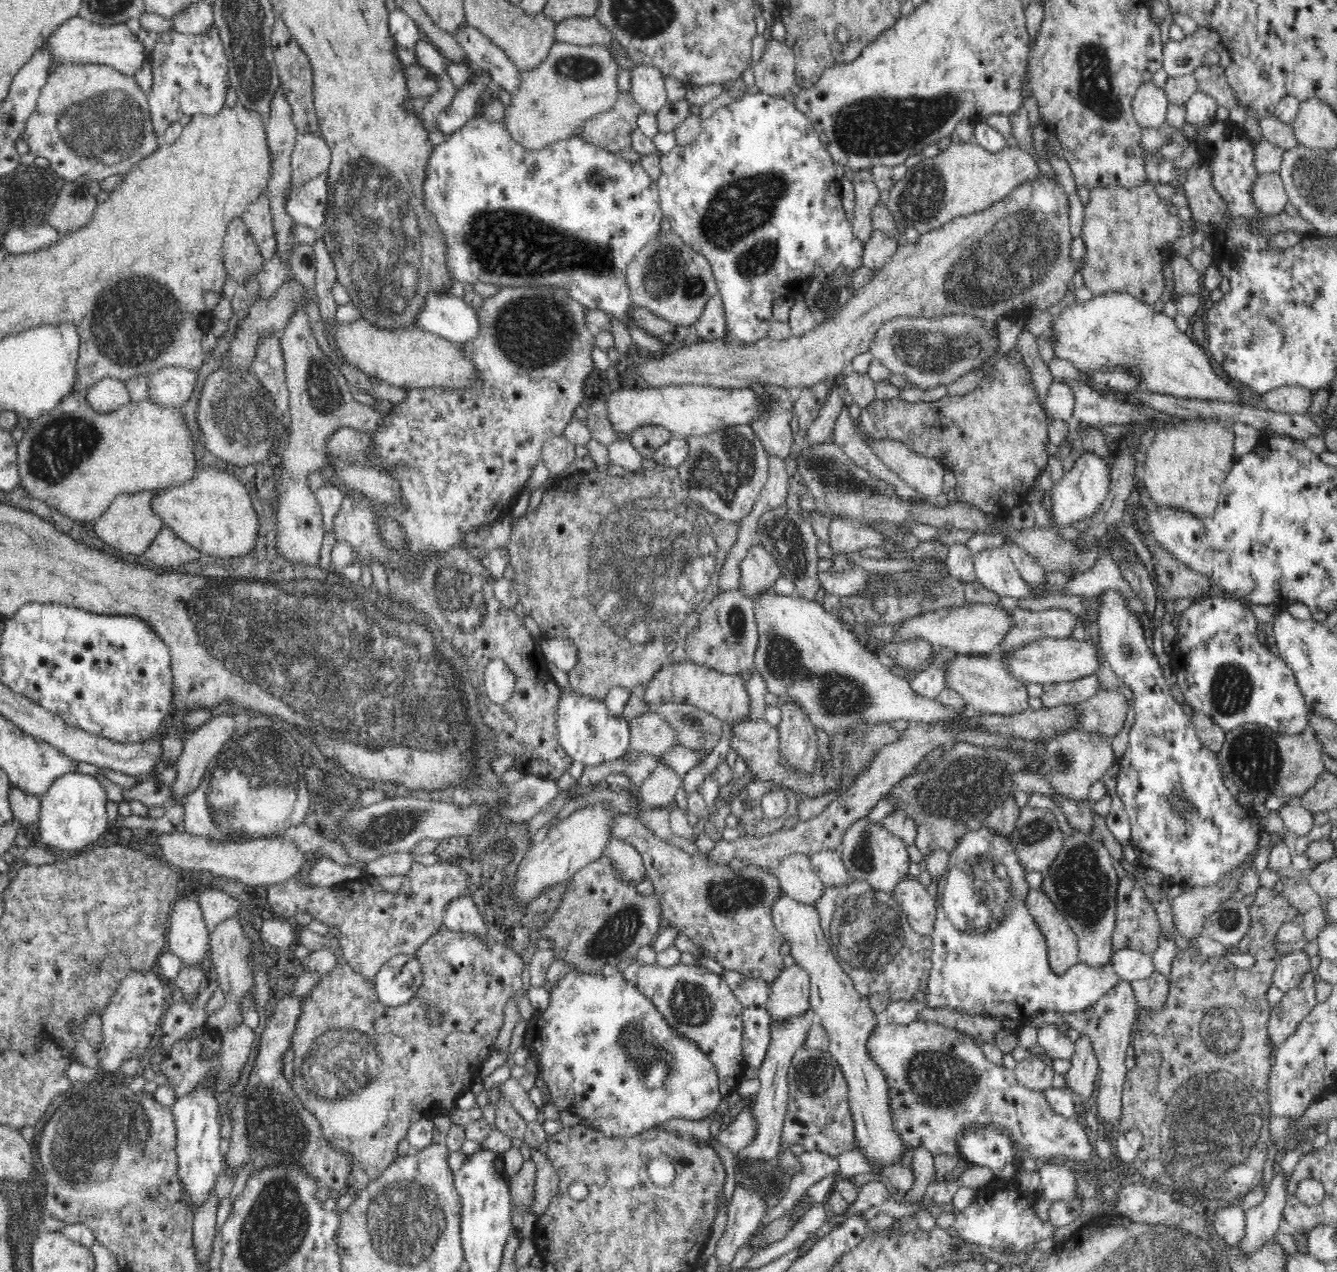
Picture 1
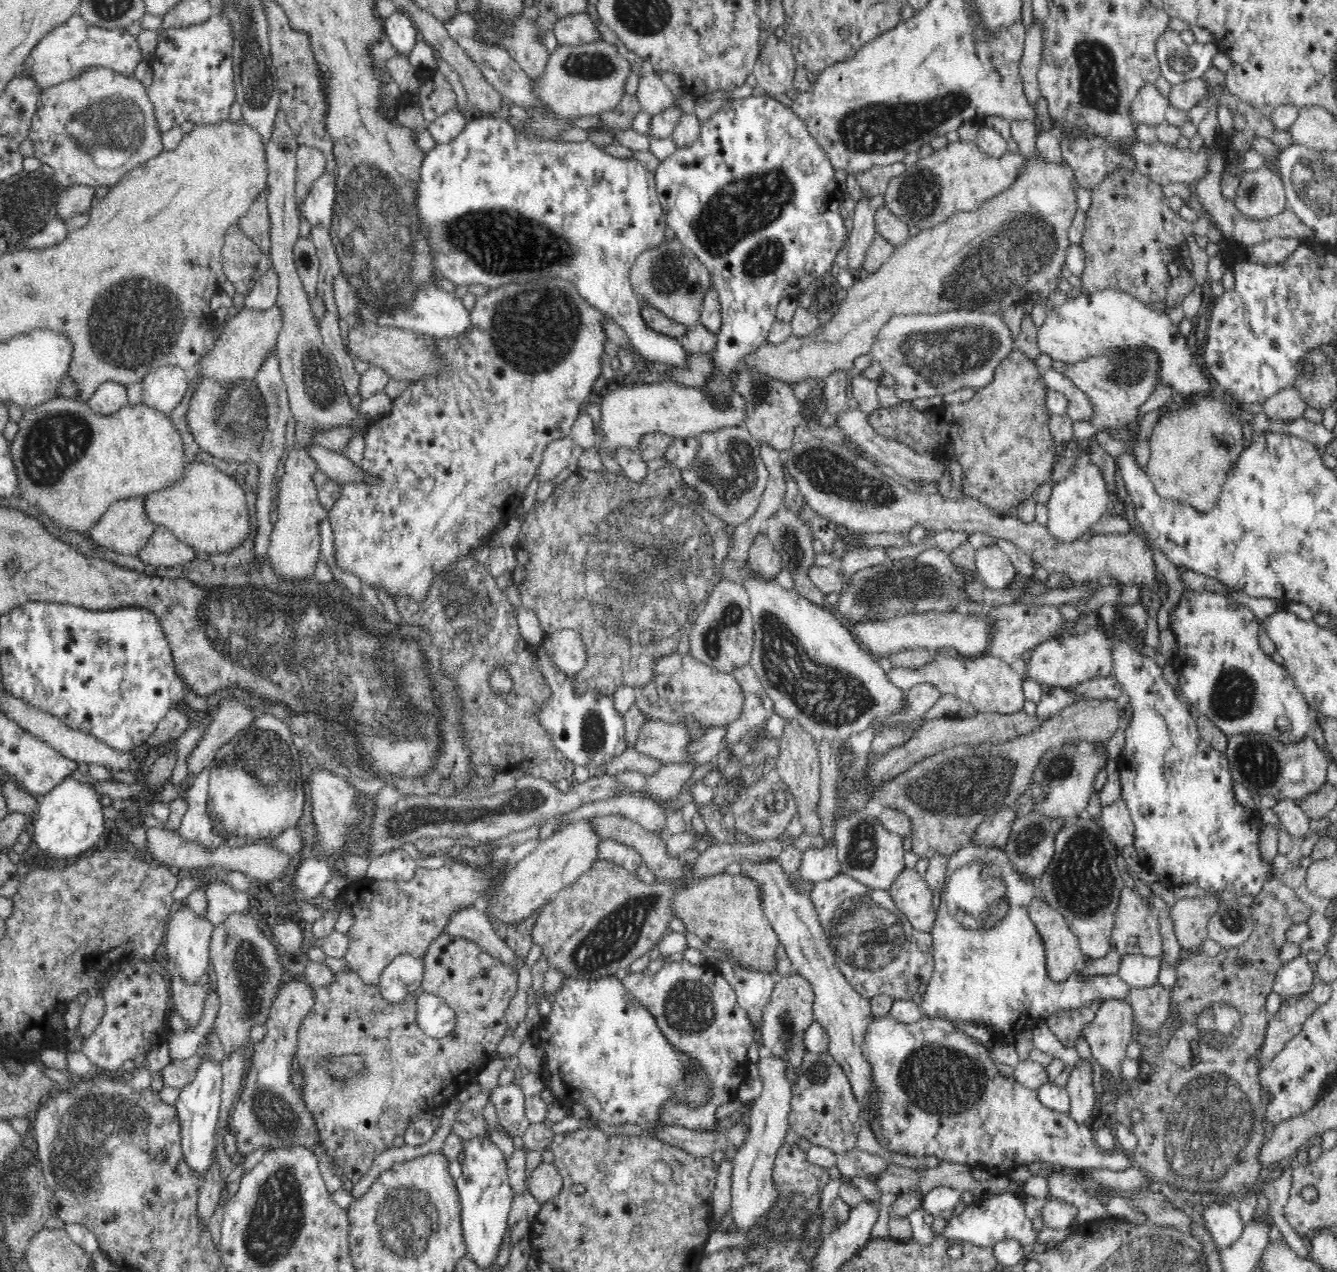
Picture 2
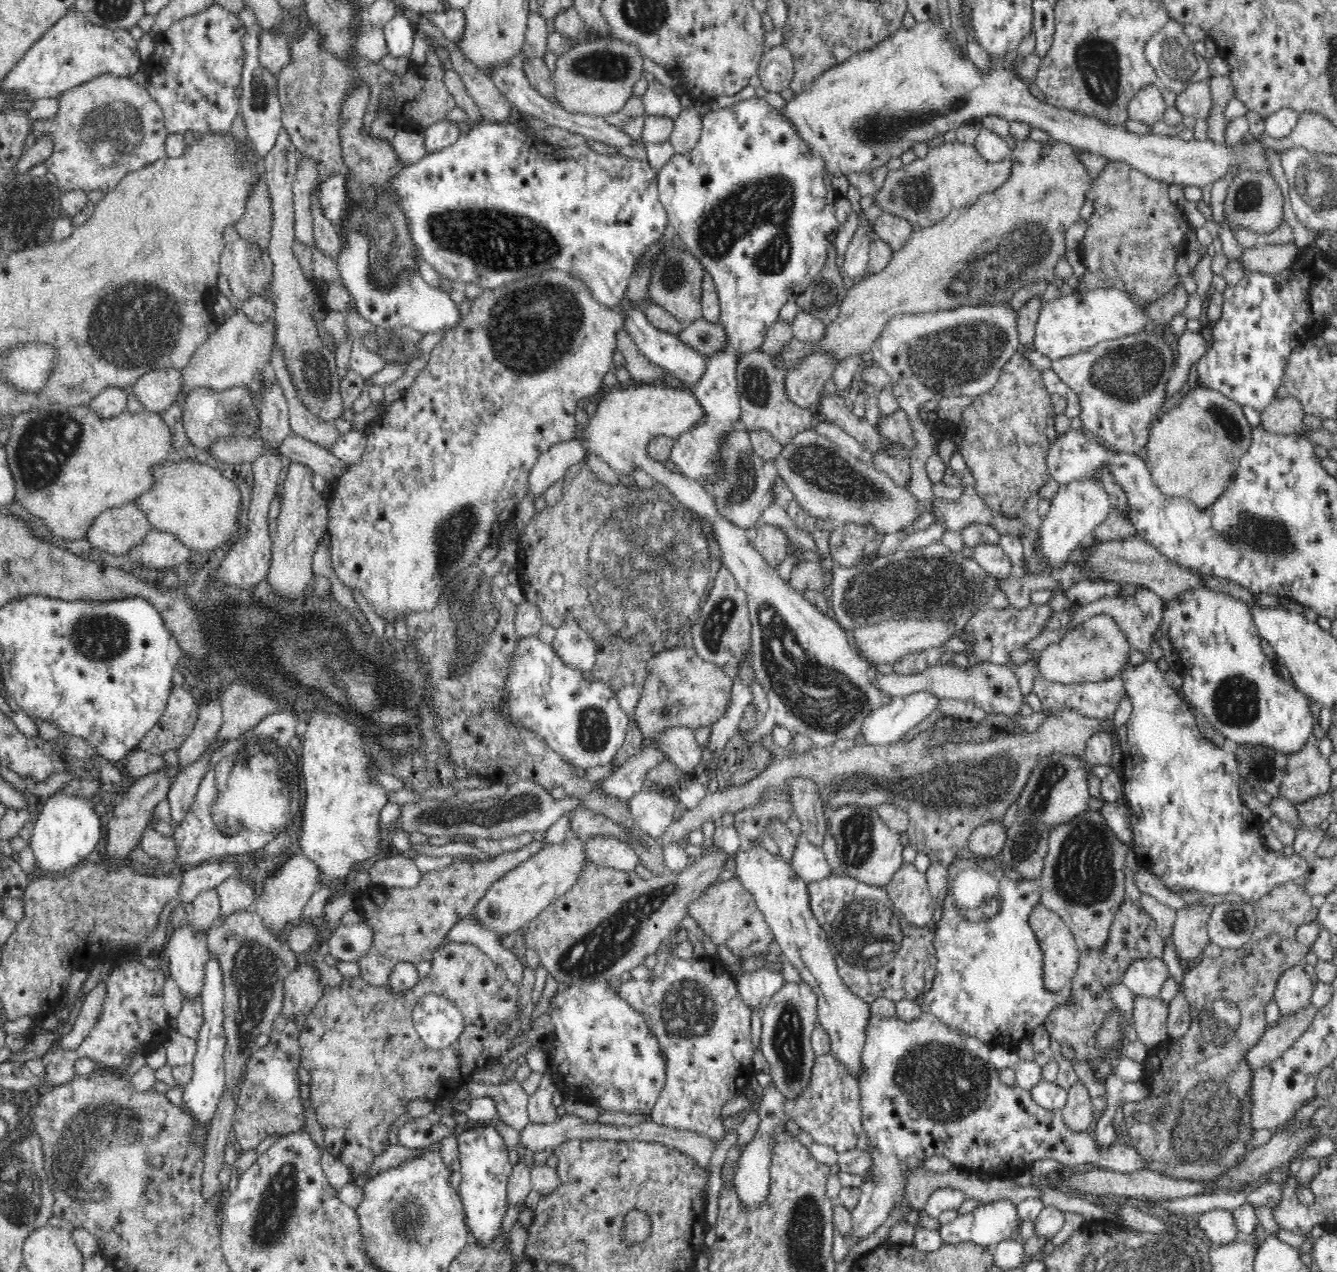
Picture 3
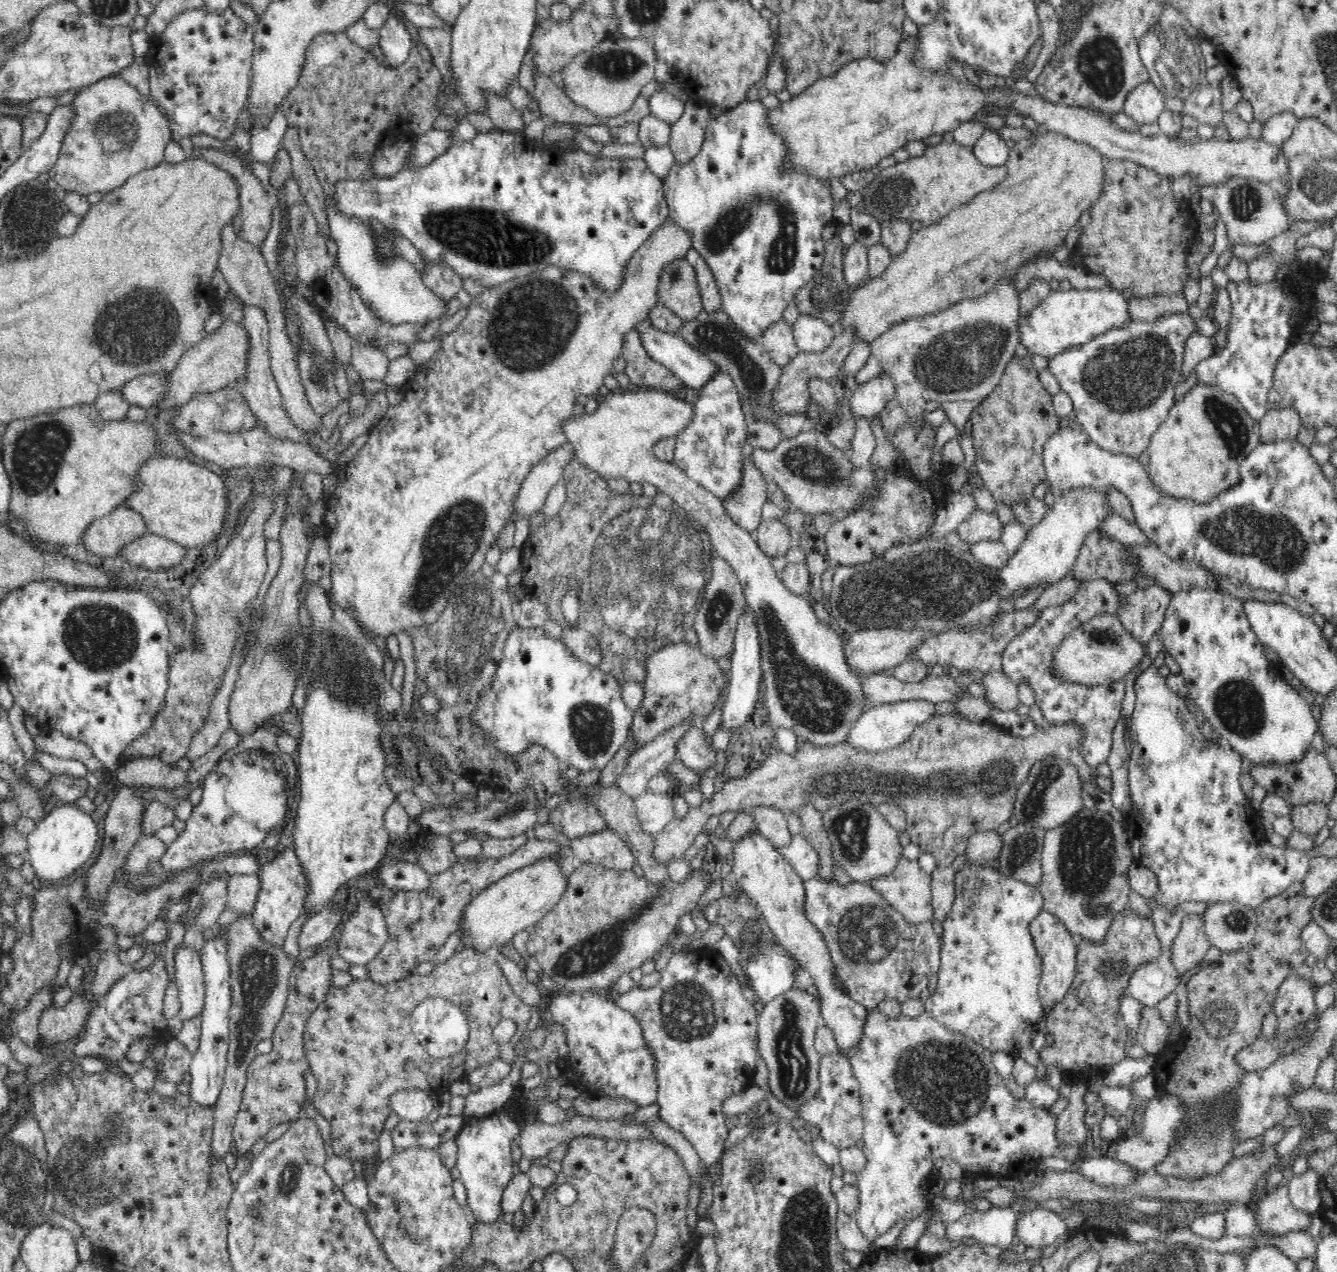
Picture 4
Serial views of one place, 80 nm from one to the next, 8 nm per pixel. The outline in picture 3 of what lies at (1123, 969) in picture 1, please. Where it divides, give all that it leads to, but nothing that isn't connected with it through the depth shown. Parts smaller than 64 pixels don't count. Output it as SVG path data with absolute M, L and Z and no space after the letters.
M1151 957L1132 962L1128 972L1124 974L1123 984L1135 997L1144 996L1156 1000L1170 977L1168 966L1163 960Z

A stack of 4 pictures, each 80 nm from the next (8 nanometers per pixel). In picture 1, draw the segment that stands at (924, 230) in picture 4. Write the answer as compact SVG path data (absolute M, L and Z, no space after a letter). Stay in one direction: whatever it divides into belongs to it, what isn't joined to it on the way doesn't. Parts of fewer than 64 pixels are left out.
M1054 171L1053 176L1040 172L1032 181L1023 182L1007 194L1002 201L987 209L966 216L956 216L938 228L920 234L915 242L904 241L888 258L882 268L871 273L862 286L854 289L848 301L840 306L827 320L818 323L811 332L801 336L791 335L784 340L772 338L758 342L726 343L721 339L690 344L690 348L678 349L678 354L666 358L632 358L636 374L640 374L650 386L662 384L713 386L739 389L752 382L764 382L791 389L794 386L811 387L826 379L835 378L858 354L868 352L877 330L891 318L905 317L942 318L948 314L968 314L984 320L999 321L1010 314L1028 314L1034 308L1050 308L1062 298L1067 298L1070 278L1077 269L1068 258L1070 248L1070 200Z

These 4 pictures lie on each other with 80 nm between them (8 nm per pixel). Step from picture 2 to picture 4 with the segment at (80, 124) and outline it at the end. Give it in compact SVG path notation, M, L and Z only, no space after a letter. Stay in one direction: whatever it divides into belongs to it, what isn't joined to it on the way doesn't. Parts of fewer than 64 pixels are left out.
M100 79L87 86L72 105L75 105L74 126L66 134L57 161L48 173L57 182L61 194L80 193L87 197L93 192L100 192L104 195L123 185L132 175L164 161L164 152L171 136L169 121L124 79Z

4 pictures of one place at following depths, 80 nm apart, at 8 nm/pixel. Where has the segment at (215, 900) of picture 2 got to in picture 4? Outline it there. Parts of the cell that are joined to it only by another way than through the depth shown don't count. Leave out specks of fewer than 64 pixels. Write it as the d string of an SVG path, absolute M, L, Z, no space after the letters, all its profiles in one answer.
M233 874L228 881L227 905L236 912L251 913L260 889L260 874Z

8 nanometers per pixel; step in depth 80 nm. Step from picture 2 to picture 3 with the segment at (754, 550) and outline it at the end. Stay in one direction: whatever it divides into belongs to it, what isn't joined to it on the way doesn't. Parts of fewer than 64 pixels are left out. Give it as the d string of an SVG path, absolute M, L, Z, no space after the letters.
M760 522L756 530L758 536L753 542L753 549L765 559L769 566L775 568L790 556L788 537L782 528Z

